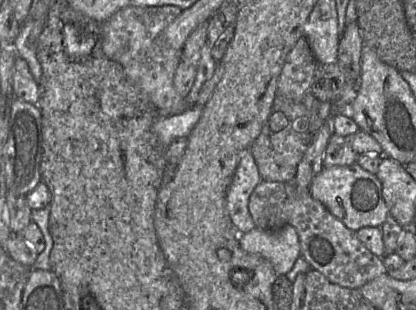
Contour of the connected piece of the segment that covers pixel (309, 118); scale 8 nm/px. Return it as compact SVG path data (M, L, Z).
M311 92L300 100L276 94L270 113L250 147L263 180L294 183L297 166L324 123L318 111L319 102Z

